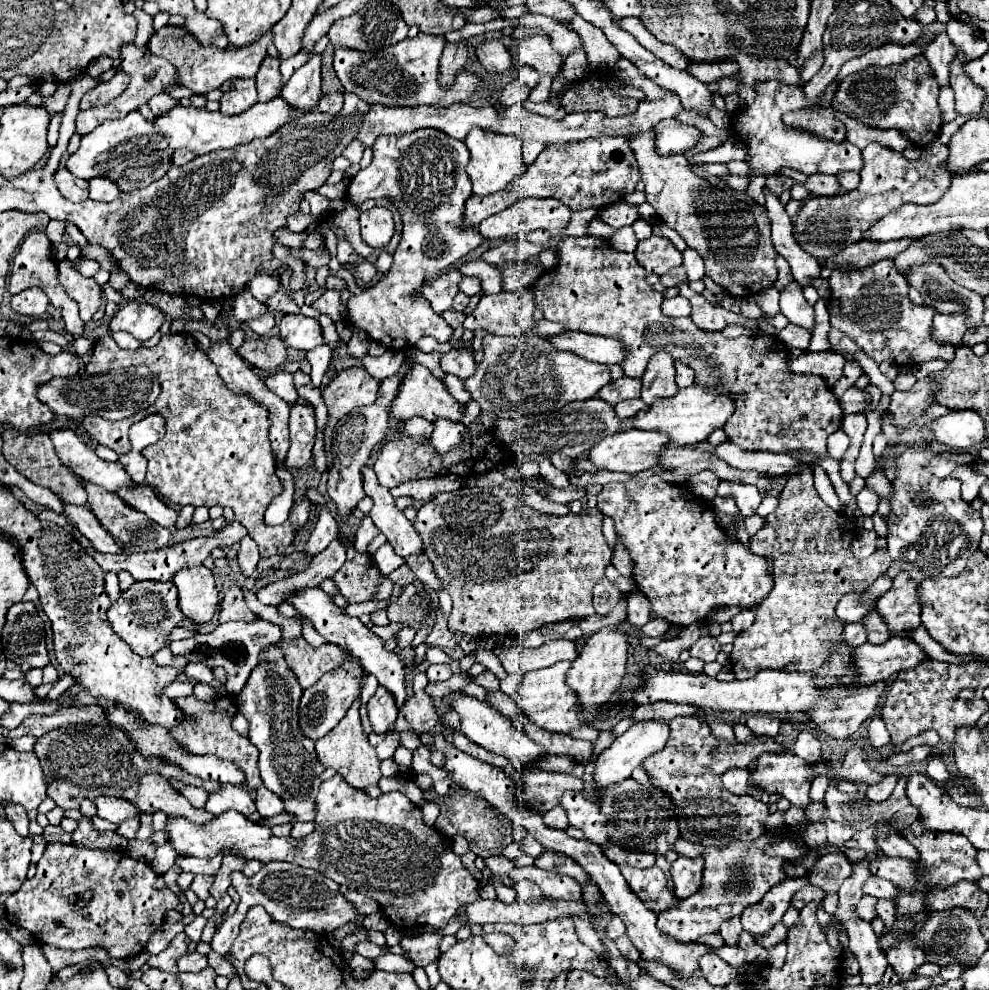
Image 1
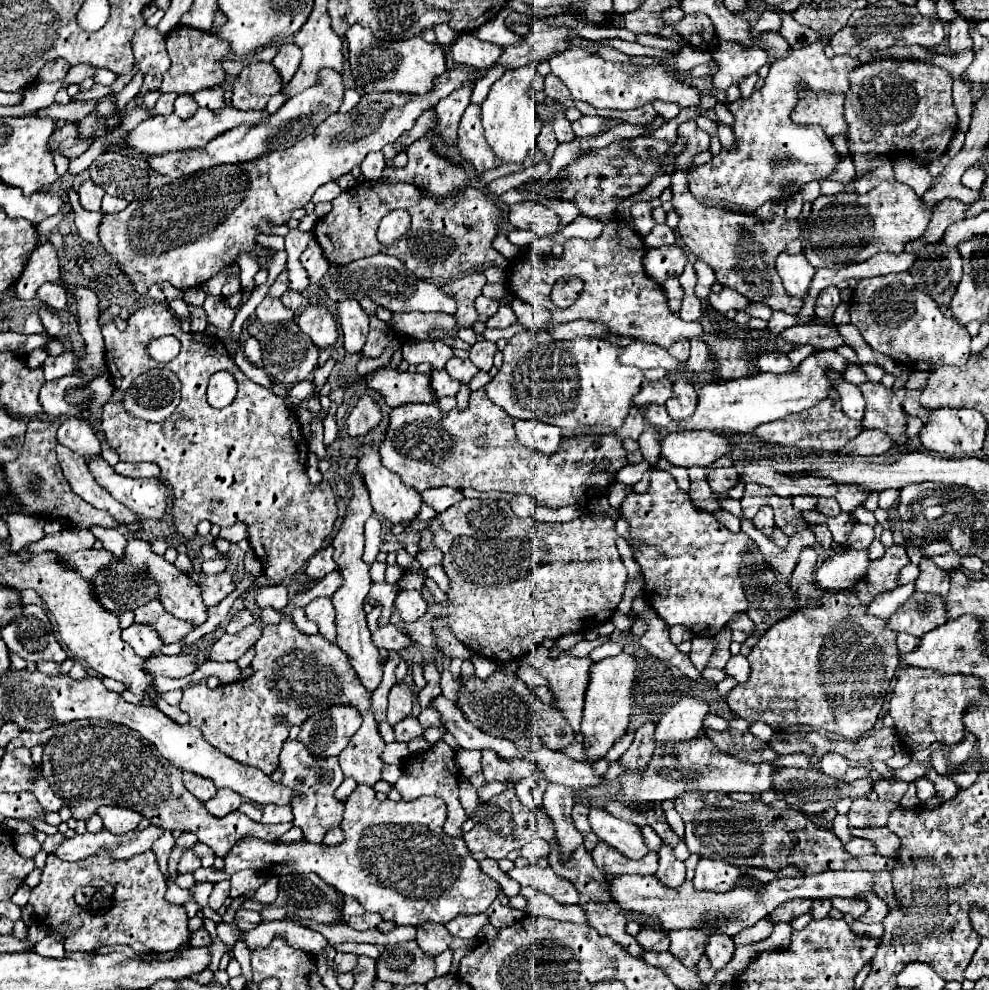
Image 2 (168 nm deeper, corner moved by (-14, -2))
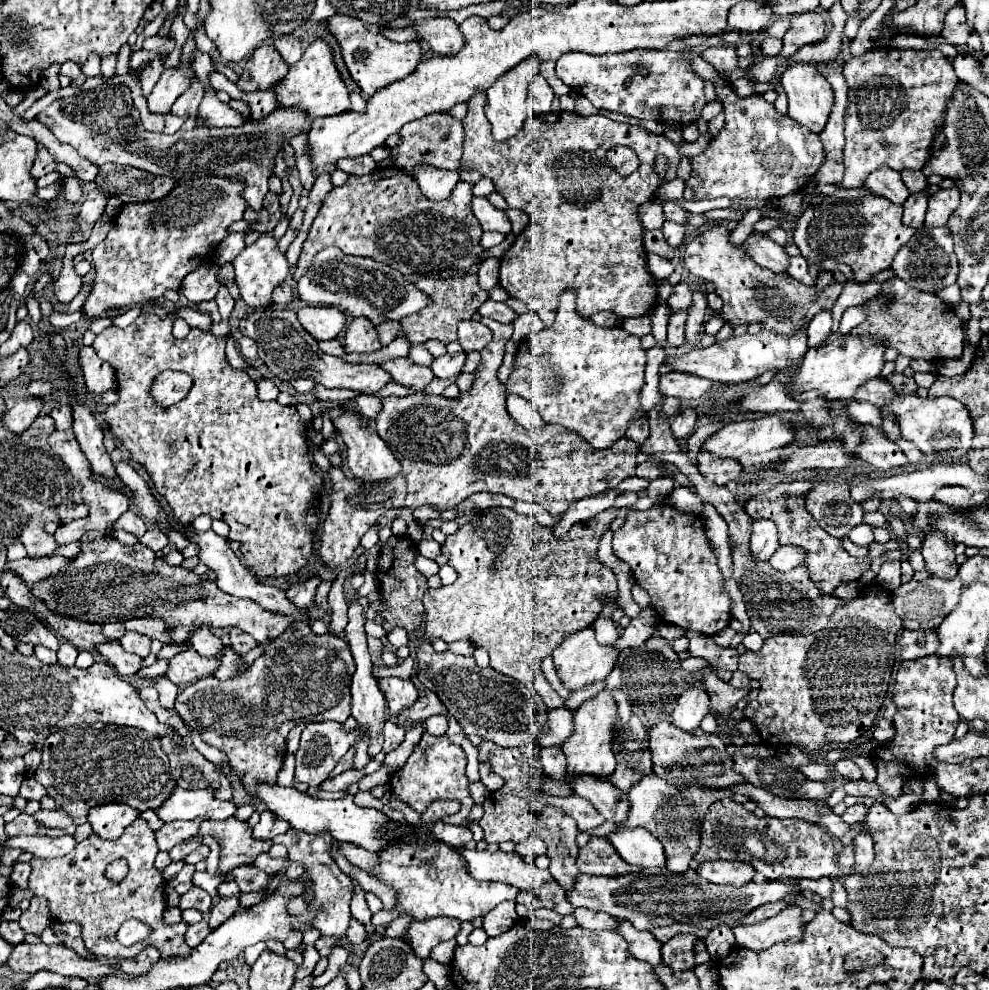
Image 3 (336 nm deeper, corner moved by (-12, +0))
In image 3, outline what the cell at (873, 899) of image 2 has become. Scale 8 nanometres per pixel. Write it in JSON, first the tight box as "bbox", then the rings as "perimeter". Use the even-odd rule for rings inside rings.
{"bbox":[831,883,847,907],"perimeter":[[[841,883],[833,885],[833,897],[831,901],[835,903],[835,907],[847,907],[847,891],[843,889]]]}

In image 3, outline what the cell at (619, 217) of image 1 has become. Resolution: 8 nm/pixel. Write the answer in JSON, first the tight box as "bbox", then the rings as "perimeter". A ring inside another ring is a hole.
{"bbox":[663,201,689,223],"perimeter":[[[665,201],[663,209],[665,209],[665,219],[677,221],[677,223],[689,223],[689,211],[685,211],[681,205],[673,201]]]}

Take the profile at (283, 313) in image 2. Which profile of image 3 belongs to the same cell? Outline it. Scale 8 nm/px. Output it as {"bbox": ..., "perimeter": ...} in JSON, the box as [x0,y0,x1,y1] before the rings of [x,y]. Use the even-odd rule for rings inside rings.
{"bbox":[231,233,291,309],"perimeter":[[[263,233],[255,243],[251,243],[249,247],[245,247],[231,263],[235,267],[235,283],[241,291],[241,299],[253,307],[253,309],[263,309],[265,305],[271,303],[271,291],[281,285],[287,277],[287,273],[291,271],[291,265],[285,257],[283,251],[279,251],[277,247],[279,239],[273,237],[273,233]]]}

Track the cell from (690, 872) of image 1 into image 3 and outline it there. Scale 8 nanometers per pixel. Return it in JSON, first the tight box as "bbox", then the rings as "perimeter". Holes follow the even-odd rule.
{"bbox":[697,859,755,887],"perimeter":[[[719,859],[719,861],[701,863],[697,873],[699,873],[699,877],[703,877],[703,879],[707,879],[711,883],[717,883],[717,885],[741,887],[741,885],[753,881],[755,869],[749,867],[749,863],[741,863],[737,859],[733,859],[733,861]]]}

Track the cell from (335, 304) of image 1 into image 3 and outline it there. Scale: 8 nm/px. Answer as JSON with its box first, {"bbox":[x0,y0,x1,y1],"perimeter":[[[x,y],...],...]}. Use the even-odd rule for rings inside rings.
{"bbox":[345,317,381,353],"perimeter":[[[365,317],[353,319],[351,325],[347,327],[345,349],[349,353],[373,353],[373,351],[381,349],[379,335],[377,335],[375,327]]]}

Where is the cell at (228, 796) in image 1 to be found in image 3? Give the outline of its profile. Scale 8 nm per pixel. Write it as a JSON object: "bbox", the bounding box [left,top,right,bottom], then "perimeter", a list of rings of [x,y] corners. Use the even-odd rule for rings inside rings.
{"bbox":[157,787,235,821],"perimeter":[[[175,787],[169,799],[157,807],[157,817],[161,821],[187,821],[195,817],[209,819],[229,819],[235,813],[233,801],[219,801],[213,797],[213,789],[197,789],[187,791],[183,787]]]}

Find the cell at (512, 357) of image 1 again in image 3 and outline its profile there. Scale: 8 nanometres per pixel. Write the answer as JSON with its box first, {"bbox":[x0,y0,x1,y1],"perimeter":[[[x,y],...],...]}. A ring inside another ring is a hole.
{"bbox":[507,289,647,449],"perimeter":[[[569,289],[561,293],[559,311],[553,327],[541,329],[519,343],[515,369],[507,383],[507,393],[525,397],[541,413],[545,423],[557,423],[567,431],[581,435],[593,449],[605,449],[621,439],[635,419],[645,417],[645,411],[639,403],[645,363],[647,351],[641,347],[641,339],[637,335],[627,333],[623,327],[599,327],[591,323],[591,319],[577,315],[575,293]]]}

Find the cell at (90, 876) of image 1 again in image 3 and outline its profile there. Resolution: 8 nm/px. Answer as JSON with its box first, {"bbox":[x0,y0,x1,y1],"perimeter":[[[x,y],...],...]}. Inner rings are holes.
{"bbox":[29,817,189,959],"perimeter":[[[137,817],[135,823],[123,831],[123,835],[115,841],[103,841],[97,835],[87,837],[85,841],[77,843],[71,855],[63,855],[61,859],[37,859],[33,857],[29,865],[33,867],[29,877],[29,889],[37,897],[45,897],[49,901],[51,917],[57,921],[75,921],[83,929],[85,947],[97,957],[123,957],[133,959],[143,951],[143,947],[155,947],[161,957],[185,957],[189,949],[183,935],[187,923],[165,925],[163,923],[163,909],[165,909],[165,879],[155,869],[153,861],[157,855],[155,833],[149,829],[143,817]],[[115,859],[129,861],[129,873],[121,883],[113,883],[105,877],[105,867]],[[127,919],[139,919],[153,927],[153,933],[147,941],[121,947],[117,941],[117,931],[121,923]]]}

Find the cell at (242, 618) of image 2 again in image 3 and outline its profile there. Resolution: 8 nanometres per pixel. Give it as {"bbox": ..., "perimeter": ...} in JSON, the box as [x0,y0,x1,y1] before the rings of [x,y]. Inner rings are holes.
{"bbox":[229,627,257,653],"perimeter":[[[237,627],[229,629],[229,641],[231,641],[231,647],[233,647],[237,653],[247,653],[247,651],[251,651],[253,647],[257,647],[257,641],[255,641],[251,635],[245,635],[243,631],[239,631]]]}

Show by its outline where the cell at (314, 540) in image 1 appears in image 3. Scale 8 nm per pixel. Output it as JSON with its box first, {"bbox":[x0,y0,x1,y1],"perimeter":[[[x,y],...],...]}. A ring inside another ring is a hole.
{"bbox":[287,577,321,609],"perimeter":[[[311,577],[305,583],[293,585],[291,589],[287,589],[287,599],[297,607],[297,609],[311,609],[313,607],[313,597],[317,591],[317,585],[321,583],[319,577]]]}

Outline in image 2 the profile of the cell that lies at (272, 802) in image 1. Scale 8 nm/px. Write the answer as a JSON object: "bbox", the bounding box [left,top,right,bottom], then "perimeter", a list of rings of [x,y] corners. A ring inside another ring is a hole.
{"bbox":[263,805,293,823],"perimeter":[[[267,805],[263,809],[263,823],[287,823],[293,821],[291,805]]]}

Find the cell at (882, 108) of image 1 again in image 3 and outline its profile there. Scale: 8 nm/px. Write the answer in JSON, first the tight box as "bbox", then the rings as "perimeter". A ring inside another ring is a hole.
{"bbox":[843,47,957,187],"perimeter":[[[877,47],[861,57],[853,57],[845,63],[843,75],[849,85],[849,107],[845,111],[845,177],[843,187],[863,187],[871,171],[881,165],[889,165],[895,171],[921,169],[931,157],[931,141],[943,127],[945,107],[957,87],[953,63],[941,51],[927,49],[893,49]]]}

